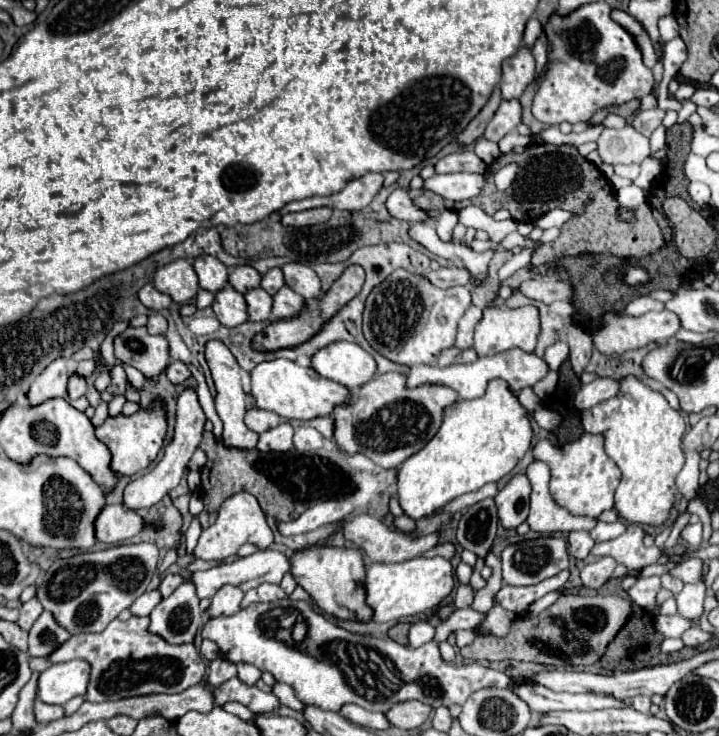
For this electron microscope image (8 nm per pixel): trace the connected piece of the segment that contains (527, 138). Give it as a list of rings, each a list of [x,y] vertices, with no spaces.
[[[509,133],[499,141],[499,149],[501,153],[509,153],[513,147],[517,145],[529,145],[533,141],[533,135],[519,135],[519,133]]]

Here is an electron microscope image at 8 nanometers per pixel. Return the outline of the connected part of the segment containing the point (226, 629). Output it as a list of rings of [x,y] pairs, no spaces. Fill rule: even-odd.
[[[287,597],[271,603],[251,603],[249,607],[229,617],[207,619],[203,625],[203,639],[215,641],[223,657],[231,663],[245,661],[259,667],[261,671],[269,671],[277,681],[291,685],[301,703],[317,705],[325,711],[339,711],[345,703],[355,703],[367,711],[387,713],[391,705],[409,699],[429,703],[437,709],[441,705],[449,707],[453,703],[463,705],[471,693],[485,687],[513,689],[513,693],[521,697],[533,713],[623,707],[623,701],[615,701],[613,697],[595,693],[555,693],[535,681],[515,679],[509,673],[493,671],[483,665],[455,667],[445,663],[441,659],[439,643],[447,641],[447,637],[457,629],[473,629],[479,625],[479,621],[483,621],[483,617],[483,613],[477,613],[469,607],[457,609],[449,619],[437,625],[435,637],[429,643],[411,649],[393,639],[361,637],[357,633],[349,633],[329,623],[321,613],[313,611],[309,603],[291,601]]]

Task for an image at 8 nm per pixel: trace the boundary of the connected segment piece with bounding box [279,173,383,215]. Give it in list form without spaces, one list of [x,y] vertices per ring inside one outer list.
[[[365,173],[361,179],[351,181],[343,191],[327,195],[327,197],[309,197],[301,201],[293,201],[285,205],[279,215],[303,211],[303,209],[315,209],[315,207],[331,207],[331,209],[345,209],[345,211],[359,211],[367,207],[373,197],[383,187],[383,175],[381,173]]]

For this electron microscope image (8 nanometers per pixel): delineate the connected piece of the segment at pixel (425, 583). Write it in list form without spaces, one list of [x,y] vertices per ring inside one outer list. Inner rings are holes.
[[[415,557],[403,563],[373,563],[365,575],[367,605],[373,607],[373,621],[399,621],[407,615],[433,611],[449,597],[455,585],[455,573],[447,559]]]

